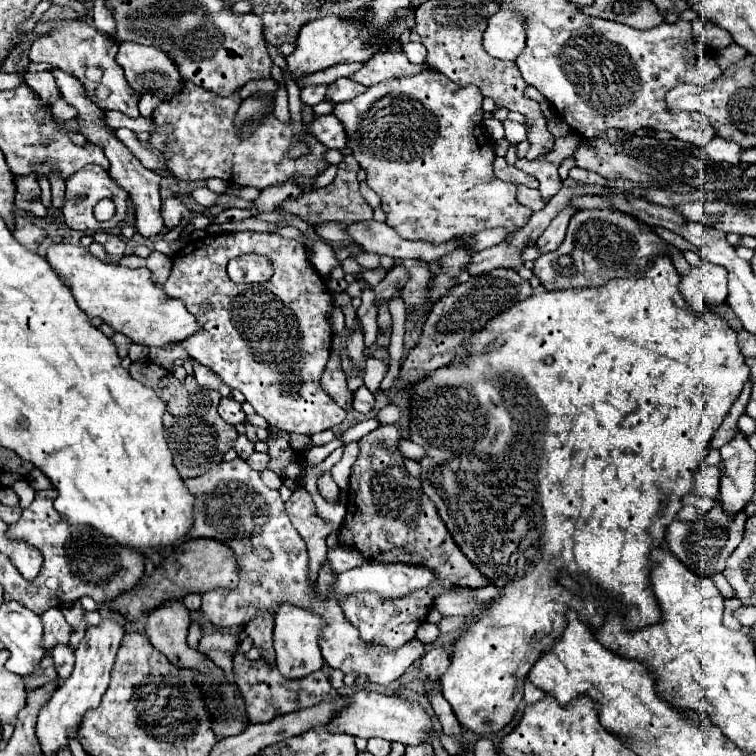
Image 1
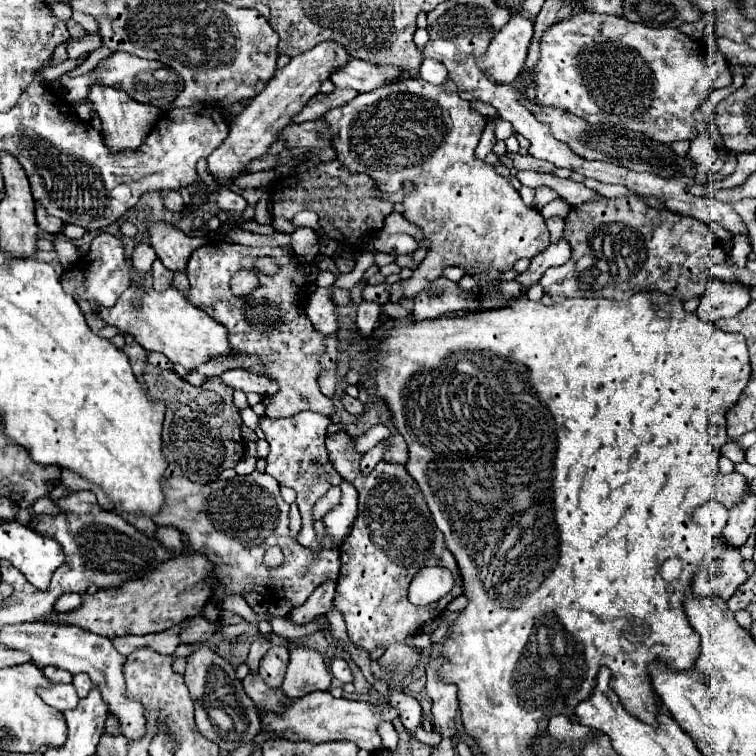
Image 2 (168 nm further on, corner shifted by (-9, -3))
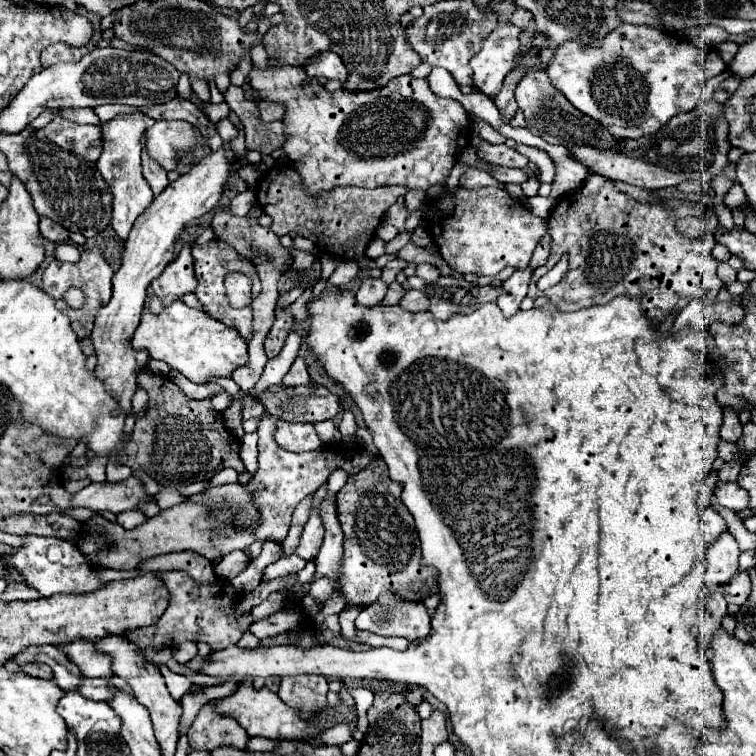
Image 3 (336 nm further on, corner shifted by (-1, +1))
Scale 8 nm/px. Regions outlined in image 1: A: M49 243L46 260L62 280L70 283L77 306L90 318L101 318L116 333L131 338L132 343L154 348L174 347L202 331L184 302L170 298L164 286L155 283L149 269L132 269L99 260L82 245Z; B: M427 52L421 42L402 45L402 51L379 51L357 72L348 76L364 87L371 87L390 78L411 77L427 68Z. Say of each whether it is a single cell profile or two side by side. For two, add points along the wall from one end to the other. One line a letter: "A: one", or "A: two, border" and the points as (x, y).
A: one
B: two, border (402, 50), (412, 63), (425, 64)

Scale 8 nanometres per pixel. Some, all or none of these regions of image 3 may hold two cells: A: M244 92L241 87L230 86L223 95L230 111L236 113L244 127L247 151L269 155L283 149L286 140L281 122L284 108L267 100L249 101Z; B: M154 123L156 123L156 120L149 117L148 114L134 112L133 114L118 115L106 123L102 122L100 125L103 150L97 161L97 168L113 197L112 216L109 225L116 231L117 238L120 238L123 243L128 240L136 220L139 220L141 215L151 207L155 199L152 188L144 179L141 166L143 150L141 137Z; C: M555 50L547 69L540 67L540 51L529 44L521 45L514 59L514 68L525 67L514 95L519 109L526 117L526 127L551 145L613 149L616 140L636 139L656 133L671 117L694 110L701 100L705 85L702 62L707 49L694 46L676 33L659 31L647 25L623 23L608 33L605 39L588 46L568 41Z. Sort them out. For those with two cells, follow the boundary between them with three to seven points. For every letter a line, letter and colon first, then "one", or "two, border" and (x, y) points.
A: two, border (256, 101), (256, 110), (262, 119), (266, 122), (280, 120)
B: one
C: two, border (547, 69), (549, 79), (565, 98), (584, 114), (591, 116), (599, 122), (616, 139)

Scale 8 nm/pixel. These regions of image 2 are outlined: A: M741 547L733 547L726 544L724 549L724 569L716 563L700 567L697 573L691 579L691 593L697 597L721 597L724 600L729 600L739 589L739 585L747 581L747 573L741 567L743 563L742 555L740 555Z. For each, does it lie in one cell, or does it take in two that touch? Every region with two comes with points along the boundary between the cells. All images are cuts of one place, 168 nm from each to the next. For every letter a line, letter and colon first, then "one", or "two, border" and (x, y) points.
A: one

